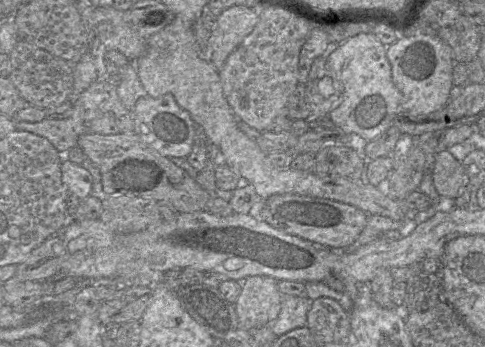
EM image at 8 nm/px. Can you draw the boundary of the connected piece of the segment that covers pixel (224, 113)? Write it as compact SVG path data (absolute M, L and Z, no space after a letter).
M176 16L169 25L149 37L145 52L136 60L136 69L148 95L158 98L167 93L172 94L178 105L188 111L196 125L205 130L213 144L223 153L225 163L232 166L242 180L253 185L261 199L275 194L292 193L335 200L355 206L368 215L385 216L395 221L406 218L401 203L383 187L375 187L366 180L274 167L268 154L239 128L238 119L223 93L219 71L200 57L196 49L193 23L188 19Z

